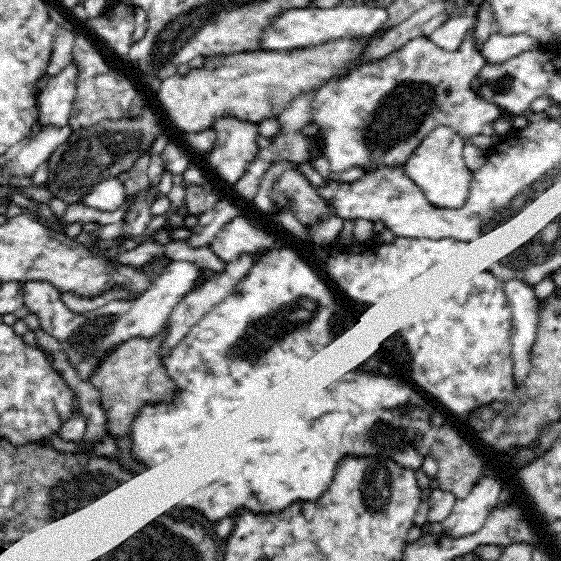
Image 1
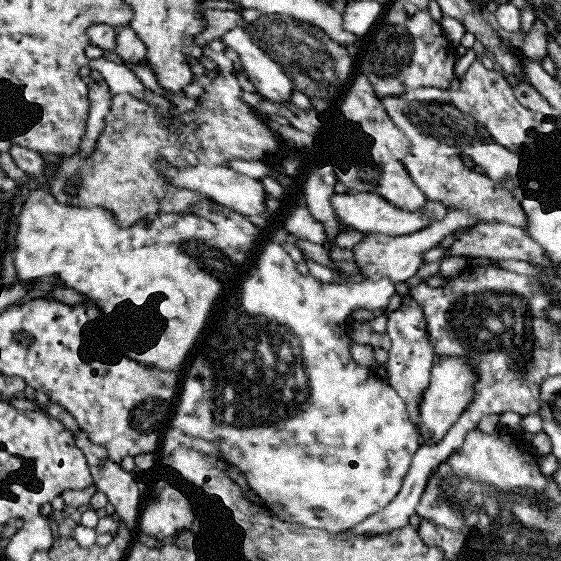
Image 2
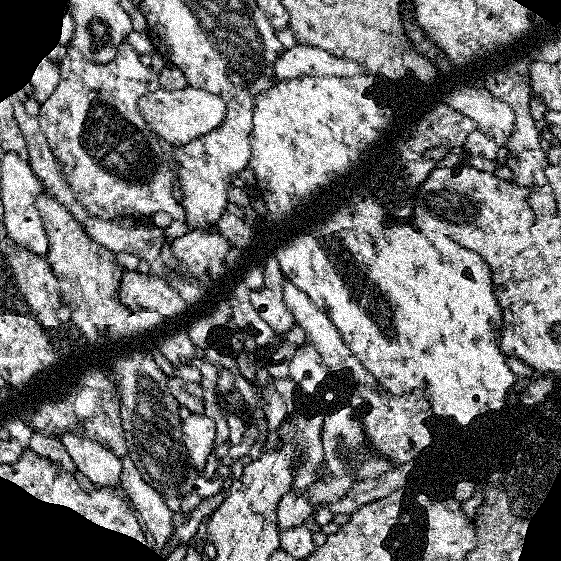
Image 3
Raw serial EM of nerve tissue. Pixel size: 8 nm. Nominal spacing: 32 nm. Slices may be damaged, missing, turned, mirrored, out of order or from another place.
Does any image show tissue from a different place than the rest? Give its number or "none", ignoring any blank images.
none

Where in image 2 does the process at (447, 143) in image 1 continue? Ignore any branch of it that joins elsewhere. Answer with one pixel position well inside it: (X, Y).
(451, 387)

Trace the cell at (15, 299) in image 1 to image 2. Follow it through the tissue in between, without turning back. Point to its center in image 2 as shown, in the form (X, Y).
(106, 37)

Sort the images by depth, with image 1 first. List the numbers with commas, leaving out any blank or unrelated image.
1, 3, 2

